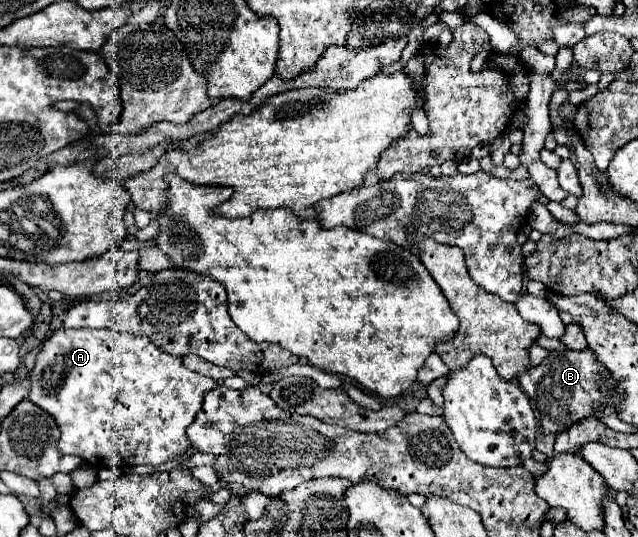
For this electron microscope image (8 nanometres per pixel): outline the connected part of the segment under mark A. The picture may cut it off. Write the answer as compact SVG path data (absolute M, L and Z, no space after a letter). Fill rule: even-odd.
M59 328L55 330L47 342L43 344L41 352L37 354L37 364L35 368L31 370L31 392L27 394L27 400L31 400L35 406L41 406L47 414L51 414L61 430L61 438L59 438L59 452L63 454L73 454L73 456L81 456L85 460L87 466L93 466L97 470L101 468L123 468L123 470L129 470L133 466L139 466L139 464L151 464L151 466L159 466L159 464L165 464L181 454L187 452L189 448L189 442L187 442L187 426L195 420L199 408L201 408L201 402L203 402L203 394L207 394L211 388L213 388L215 380L213 378L207 378L207 376L201 376L197 372L191 372L189 368L183 366L183 360L175 358L175 356L169 356L165 352L161 352L149 338L145 336L133 336L133 334L123 334L123 332L117 332L117 330L111 330L111 328L99 328L99 330L91 330L91 328Z

